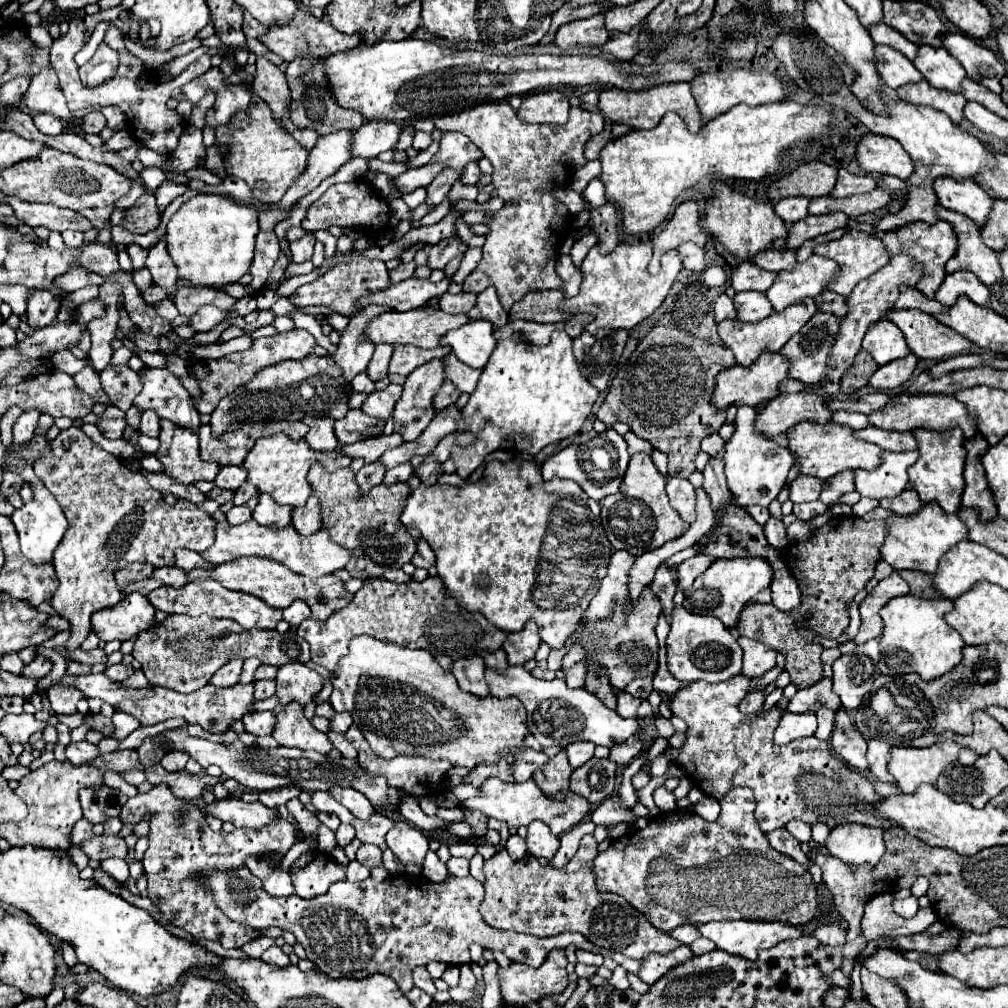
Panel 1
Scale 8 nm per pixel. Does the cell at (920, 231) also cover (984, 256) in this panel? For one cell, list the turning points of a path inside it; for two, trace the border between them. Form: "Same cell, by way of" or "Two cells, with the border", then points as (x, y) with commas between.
Two cells, with the border (938, 219), (947, 221), (954, 228), (955, 238), (958, 238), (958, 248), (954, 256), (946, 263), (946, 272)

